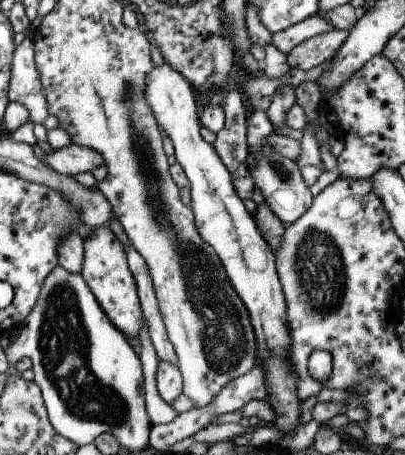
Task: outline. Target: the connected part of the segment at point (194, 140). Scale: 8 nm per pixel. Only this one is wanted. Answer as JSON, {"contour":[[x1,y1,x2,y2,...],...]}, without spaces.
{"contour":[[168,63,159,66,153,65,152,70,146,72,146,78,144,78,144,98,146,98,146,104,150,106,150,112,154,116,156,126,172,142,174,152,171,160,180,165,186,180,190,183,191,201,189,207,194,221,194,228,196,228,198,236,210,248,214,249,214,254,220,260,220,264,222,264,222,268,225,270,232,288,236,291,244,308,246,308,256,341,255,354,262,360,262,368,264,368,264,386,266,386,266,398,264,398,264,401,274,411,274,421,271,422,271,425,278,432,286,434,286,432,290,432,290,430,294,430,294,428,300,426,301,403,298,400,298,396,296,396,296,382,298,380,296,380,296,376,290,370,290,364,288,364,290,334,286,324,286,304,275,269,275,256,272,254,272,250,268,248,268,244,264,242,264,238,260,236,251,213,246,211,241,198,236,196,230,173,226,170,220,158,218,158,213,145,206,143,200,137,199,120,196,113,198,101,187,80]]}

